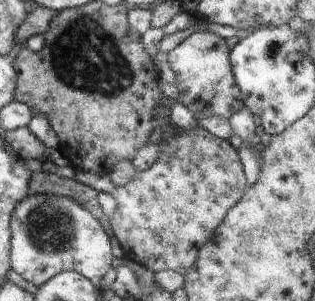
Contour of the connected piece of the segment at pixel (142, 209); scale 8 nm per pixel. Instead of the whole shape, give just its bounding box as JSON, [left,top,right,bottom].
[74,124,246,276]

